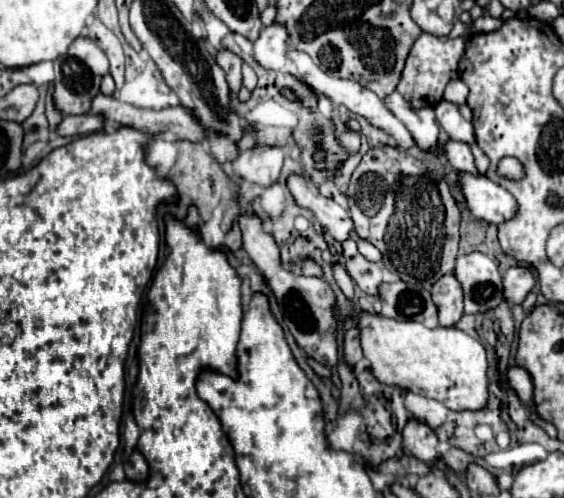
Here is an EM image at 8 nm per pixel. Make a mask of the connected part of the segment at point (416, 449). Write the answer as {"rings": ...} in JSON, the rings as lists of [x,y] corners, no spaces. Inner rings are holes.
{"rings":[[[408,421],[408,425],[402,431],[404,435],[404,451],[424,463],[432,463],[438,457],[436,445],[438,437],[436,433],[418,421]]]}

